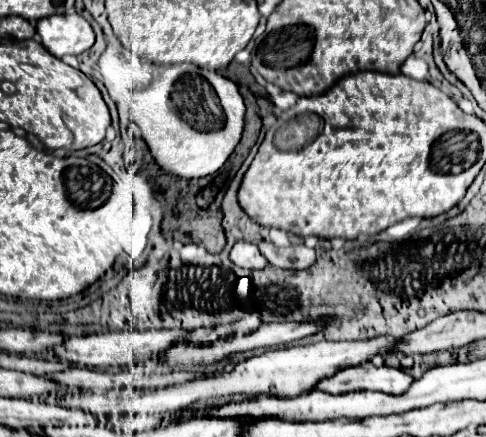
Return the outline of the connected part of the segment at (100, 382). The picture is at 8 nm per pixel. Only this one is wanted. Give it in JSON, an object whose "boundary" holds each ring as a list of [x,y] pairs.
{"boundary":[[[70,366],[64,372],[56,374],[44,374],[46,380],[54,380],[62,386],[70,388],[80,388],[80,390],[110,390],[116,384],[120,384],[122,374],[106,374],[100,370],[88,370],[88,368],[78,368]]]}

